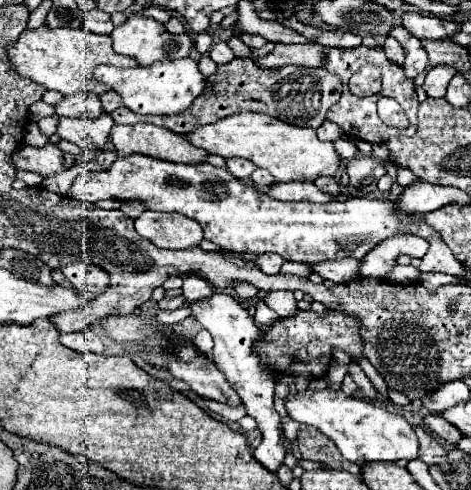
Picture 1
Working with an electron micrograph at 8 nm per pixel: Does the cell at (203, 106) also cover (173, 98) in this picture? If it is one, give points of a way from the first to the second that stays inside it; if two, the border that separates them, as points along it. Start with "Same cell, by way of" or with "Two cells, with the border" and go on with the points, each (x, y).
Two cells, with the border (123, 106), (139, 114), (175, 115), (183, 113), (183, 110), (189, 109), (190, 105), (203, 93), (207, 85), (206, 79)

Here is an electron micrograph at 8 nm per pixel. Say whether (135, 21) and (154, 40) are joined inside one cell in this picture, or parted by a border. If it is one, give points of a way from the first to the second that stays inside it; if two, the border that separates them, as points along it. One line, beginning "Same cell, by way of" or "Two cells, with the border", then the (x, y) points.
Same cell, by way of (146, 29)

